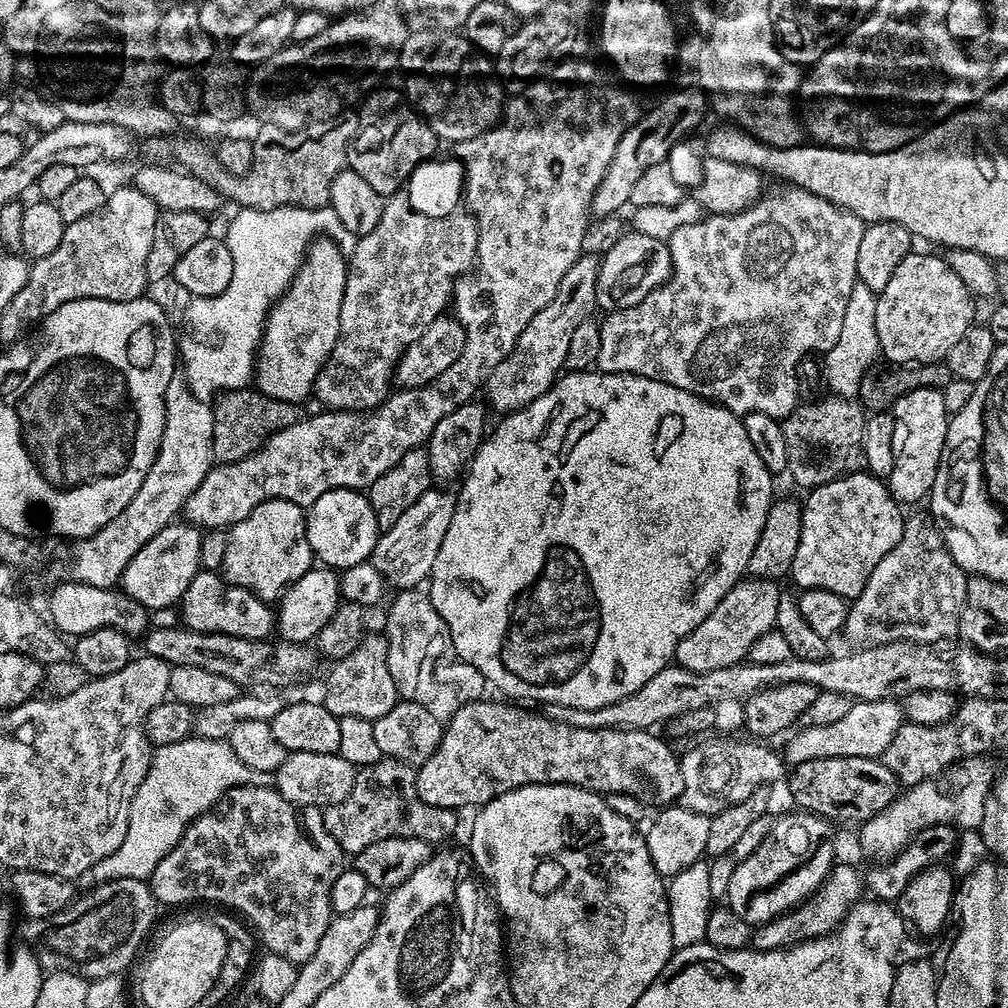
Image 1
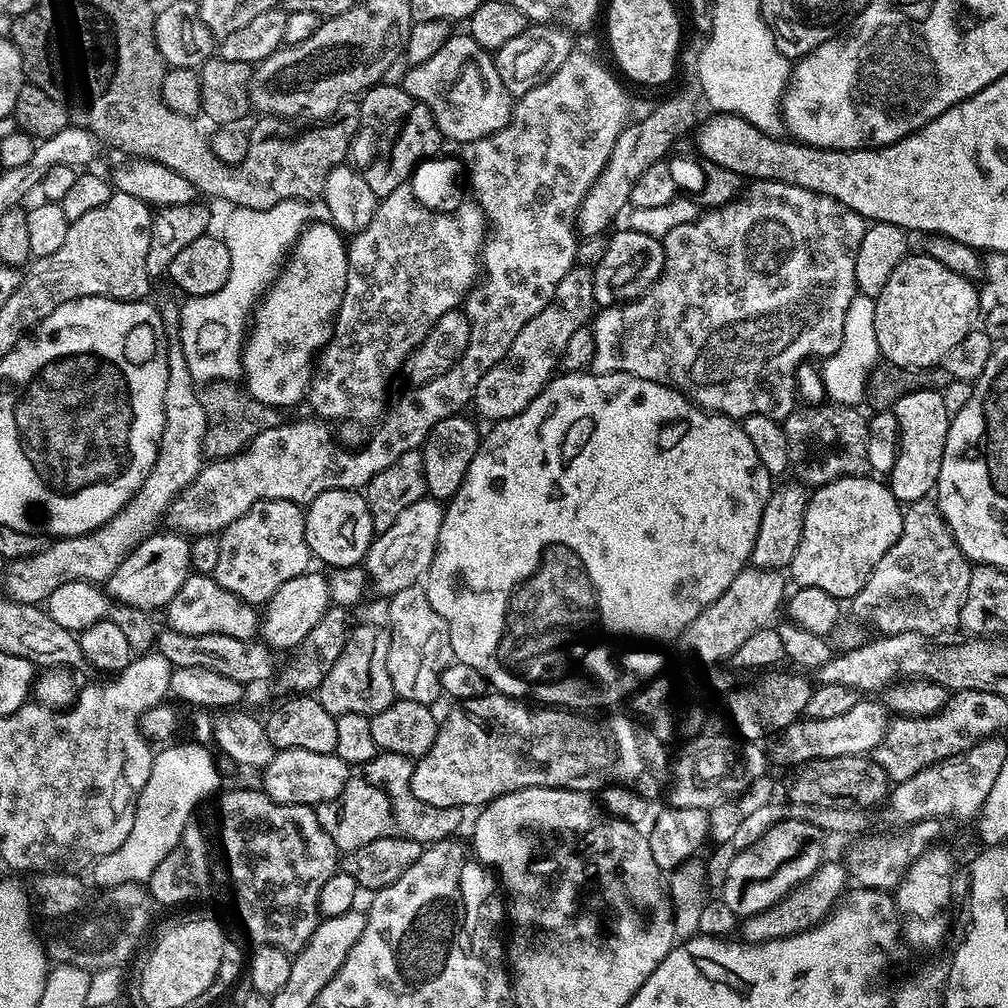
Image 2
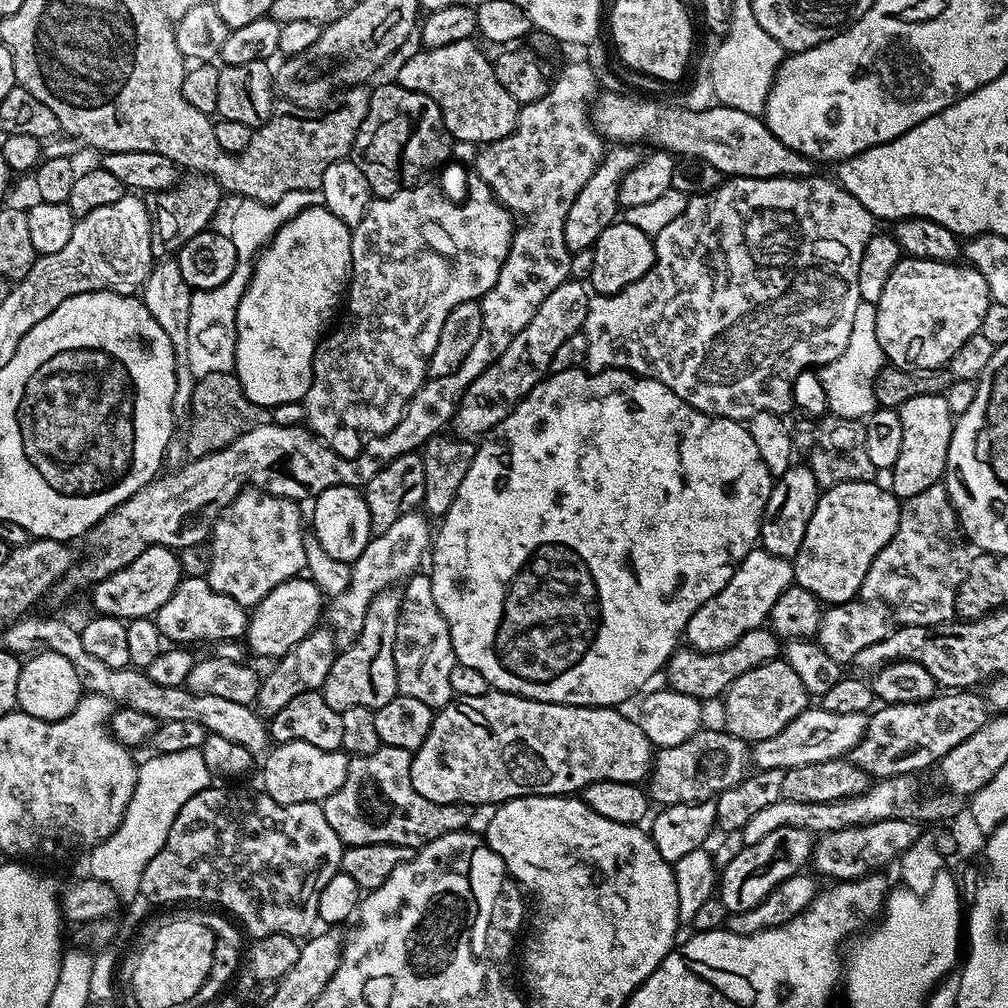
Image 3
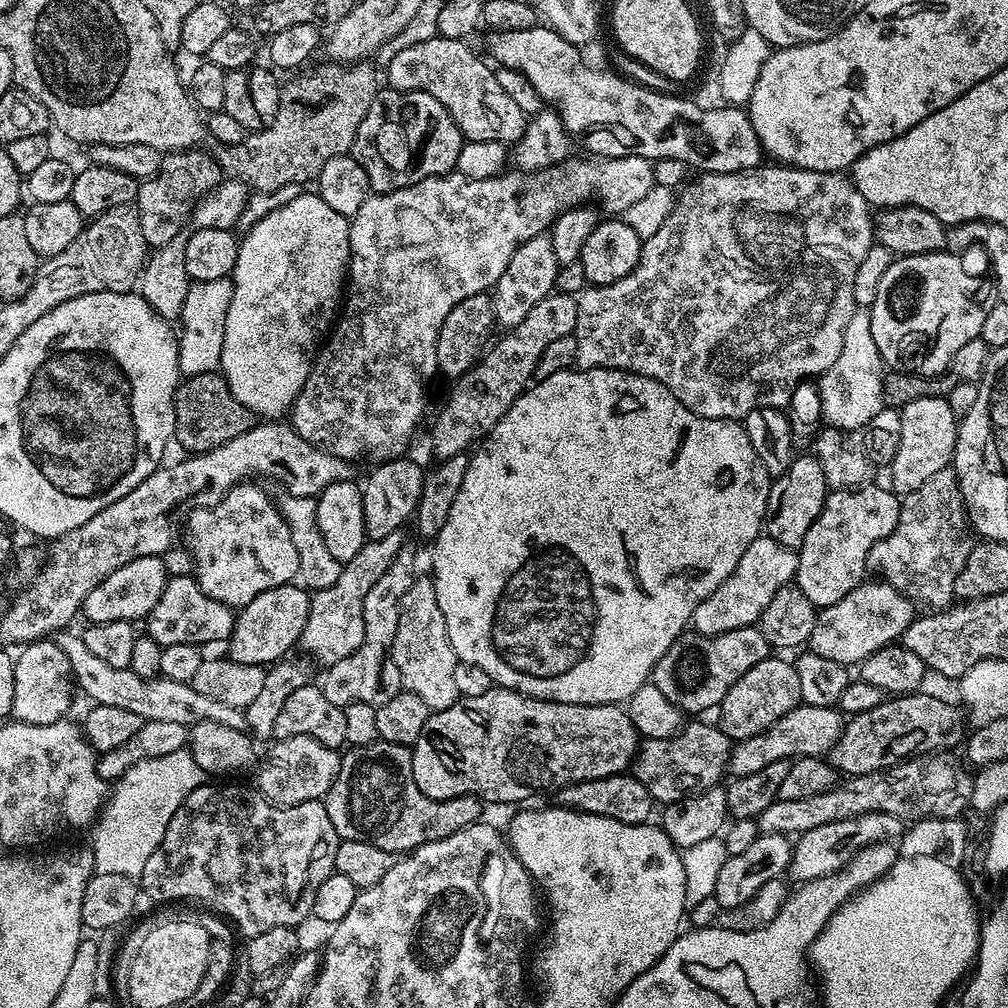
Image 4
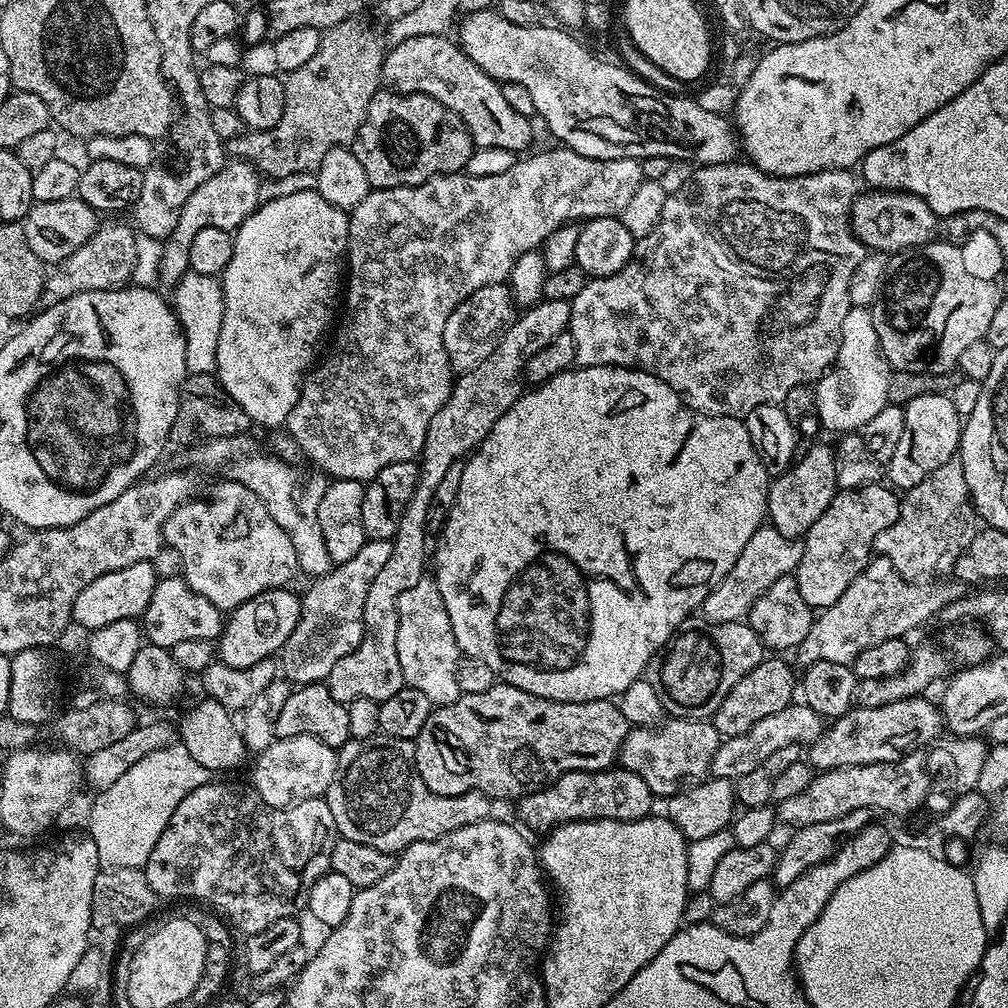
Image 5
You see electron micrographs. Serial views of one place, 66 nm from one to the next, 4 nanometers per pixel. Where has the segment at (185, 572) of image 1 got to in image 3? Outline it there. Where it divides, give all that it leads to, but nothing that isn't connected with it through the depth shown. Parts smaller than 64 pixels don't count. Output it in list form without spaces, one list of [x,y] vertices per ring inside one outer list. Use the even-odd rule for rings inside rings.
[[[156,544],[138,554],[138,558],[130,562],[130,566],[118,570],[113,576],[108,576],[95,585],[91,589],[92,604],[99,615],[119,616],[125,622],[144,617],[152,618],[159,608],[166,606],[166,598],[174,594],[181,579],[179,555],[173,549]]]

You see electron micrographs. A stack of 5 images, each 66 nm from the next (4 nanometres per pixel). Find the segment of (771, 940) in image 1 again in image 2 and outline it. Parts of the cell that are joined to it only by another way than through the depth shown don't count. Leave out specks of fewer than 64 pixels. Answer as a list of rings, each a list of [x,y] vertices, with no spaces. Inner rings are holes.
[[[843,863],[821,864],[818,870],[814,870],[814,874],[810,874],[808,880],[803,880],[797,888],[790,890],[778,902],[774,902],[774,906],[753,916],[743,917],[738,924],[739,939],[746,944],[765,944],[771,940],[781,940],[816,927],[836,907],[840,897],[846,891],[844,883],[849,883],[849,880],[850,877]]]

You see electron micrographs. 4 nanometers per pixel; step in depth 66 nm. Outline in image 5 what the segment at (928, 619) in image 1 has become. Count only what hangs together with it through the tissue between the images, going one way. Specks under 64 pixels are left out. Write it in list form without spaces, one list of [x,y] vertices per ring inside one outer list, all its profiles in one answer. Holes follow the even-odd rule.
[[[959,458],[946,462],[946,466],[938,466],[930,478],[926,478],[918,486],[907,489],[899,497],[900,517],[890,527],[882,530],[878,538],[874,538],[873,549],[879,555],[890,558],[894,570],[902,578],[913,582],[928,582],[933,578],[944,578],[951,573],[953,566],[962,558],[962,550],[974,542],[978,531],[978,513],[976,505],[972,503],[972,495],[966,486],[966,470]]]

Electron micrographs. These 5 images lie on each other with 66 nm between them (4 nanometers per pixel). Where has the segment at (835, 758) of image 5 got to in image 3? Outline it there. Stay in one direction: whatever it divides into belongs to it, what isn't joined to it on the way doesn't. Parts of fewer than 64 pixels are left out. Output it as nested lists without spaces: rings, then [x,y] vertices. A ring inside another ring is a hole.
[[[948,690],[922,702],[877,707],[868,716],[864,737],[852,747],[852,764],[872,778],[909,776],[920,774],[923,768],[931,769],[990,718],[988,701],[978,693],[976,690]]]

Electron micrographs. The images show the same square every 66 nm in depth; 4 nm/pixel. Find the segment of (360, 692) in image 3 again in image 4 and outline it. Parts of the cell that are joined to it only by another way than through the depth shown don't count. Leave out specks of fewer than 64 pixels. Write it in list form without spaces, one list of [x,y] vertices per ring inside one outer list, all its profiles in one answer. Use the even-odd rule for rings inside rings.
[[[411,547],[401,548],[396,560],[370,586],[370,590],[364,599],[364,637],[362,646],[354,650],[342,662],[334,662],[327,665],[322,681],[322,687],[326,699],[334,702],[334,706],[344,708],[354,702],[366,702],[377,706],[390,702],[394,694],[402,690],[398,666],[392,661],[392,647],[394,646],[394,634],[398,630],[398,614],[400,613],[400,599],[406,590],[410,590],[414,573],[412,573],[412,552]]]

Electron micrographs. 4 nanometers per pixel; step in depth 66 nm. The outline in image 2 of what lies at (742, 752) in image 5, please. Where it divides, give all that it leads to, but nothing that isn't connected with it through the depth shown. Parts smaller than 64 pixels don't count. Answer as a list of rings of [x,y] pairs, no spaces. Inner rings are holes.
[[[861,698],[858,706],[850,710],[850,714],[838,714],[838,718],[799,718],[775,737],[776,745],[773,746],[772,752],[770,748],[771,759],[775,763],[777,760],[780,764],[795,766],[818,758],[871,754],[878,746],[878,742],[882,742],[890,723],[889,713],[883,703],[876,701],[875,704],[872,700],[875,699]]]

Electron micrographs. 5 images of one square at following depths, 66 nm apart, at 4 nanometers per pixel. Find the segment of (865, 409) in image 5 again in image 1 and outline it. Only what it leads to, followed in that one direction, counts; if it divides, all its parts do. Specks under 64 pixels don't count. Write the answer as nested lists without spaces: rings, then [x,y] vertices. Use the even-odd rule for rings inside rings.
[[[860,283],[850,290],[850,302],[846,302],[846,315],[842,318],[842,331],[838,333],[838,342],[823,357],[822,376],[828,379],[833,393],[838,396],[856,398],[860,395],[860,383],[866,370],[877,363],[881,355],[878,342],[878,330],[874,326],[877,293]]]

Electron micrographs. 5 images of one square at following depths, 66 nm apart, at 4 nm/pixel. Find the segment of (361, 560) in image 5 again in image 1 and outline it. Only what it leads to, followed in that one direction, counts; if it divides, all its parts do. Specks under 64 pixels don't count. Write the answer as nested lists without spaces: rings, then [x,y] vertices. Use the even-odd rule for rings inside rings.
[[[429,490],[394,522],[394,526],[383,529],[379,533],[372,551],[370,562],[382,574],[382,578],[393,589],[416,588],[423,585],[432,575],[434,558],[438,558],[438,546],[442,546],[442,538],[446,534],[446,526],[450,526],[450,518],[454,507],[454,496],[450,491],[436,492]]]

